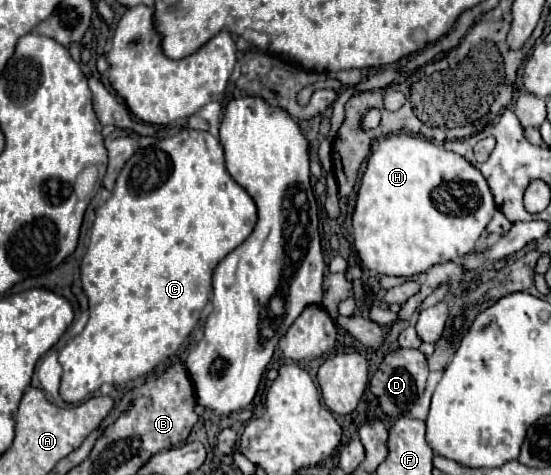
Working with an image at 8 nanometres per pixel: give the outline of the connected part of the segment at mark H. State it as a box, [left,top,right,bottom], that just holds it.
[353,135,497,277]

